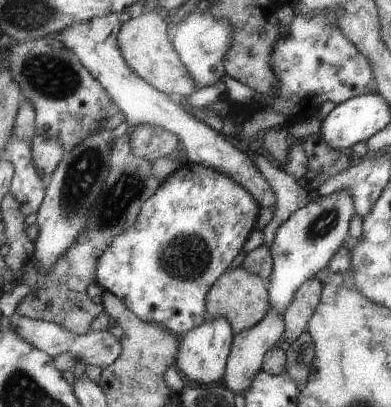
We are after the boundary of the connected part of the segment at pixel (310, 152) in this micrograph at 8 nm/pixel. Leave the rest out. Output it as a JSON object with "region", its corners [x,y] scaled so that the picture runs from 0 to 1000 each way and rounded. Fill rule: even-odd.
{"region":[[[816,327],[777,334],[767,346],[785,386],[785,408],[760,447],[788,472],[813,467],[826,445],[908,396],[890,371],[847,364]]]}

